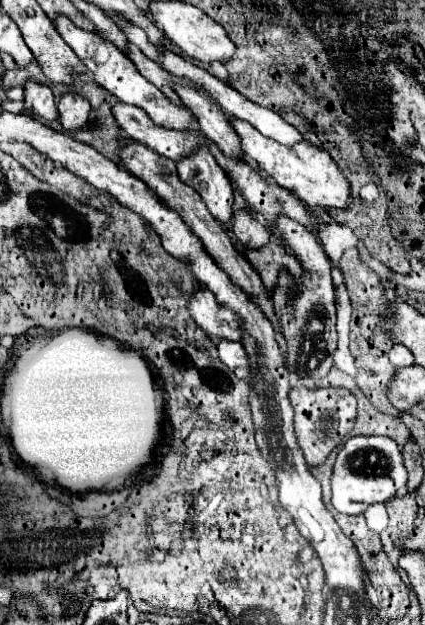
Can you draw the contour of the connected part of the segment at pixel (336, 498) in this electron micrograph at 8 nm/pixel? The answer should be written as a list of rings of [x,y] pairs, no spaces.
[[[351,437],[337,455],[331,487],[333,507],[347,515],[359,515],[369,505],[389,501],[407,487],[407,469],[399,445],[391,437]]]

